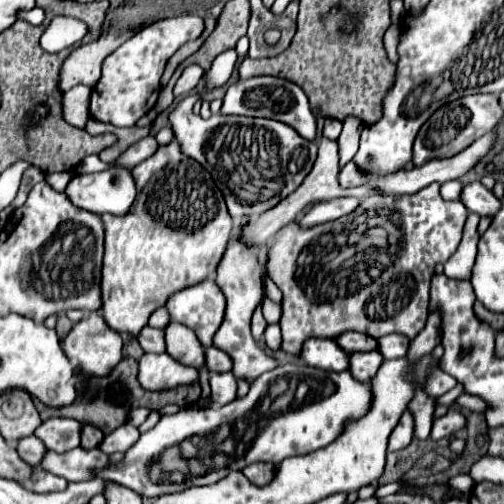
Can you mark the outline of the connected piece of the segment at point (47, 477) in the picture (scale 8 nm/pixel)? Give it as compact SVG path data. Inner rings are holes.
M44 473L34 485L32 489L34 491L44 491L44 493L50 493L50 491L64 491L68 485L68 481L62 481L62 477L56 477L52 473Z

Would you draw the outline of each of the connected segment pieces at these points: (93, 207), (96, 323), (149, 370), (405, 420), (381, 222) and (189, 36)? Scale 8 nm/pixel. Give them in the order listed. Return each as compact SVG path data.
M110 167L100 173L76 175L66 187L76 207L104 215L126 215L136 197L136 181L128 167Z
M92 311L90 317L72 325L68 335L62 339L62 351L84 377L106 377L122 359L122 337L104 323L100 311Z
M144 353L140 357L138 381L148 391L166 391L180 385L192 385L200 381L196 369L180 365L168 353Z
M404 411L400 423L394 427L390 441L388 441L388 451L400 451L408 447L414 439L414 417L410 411Z
M432 183L414 195L374 195L362 201L366 203L356 211L332 223L316 225L312 229L300 229L296 223L290 223L272 239L268 275L284 293L280 319L282 351L300 355L310 337L336 339L346 331L366 333L374 339L390 333L412 339L424 329L434 267L446 263L456 251L468 219L468 209L460 201L444 201L438 183Z
M184 13L172 19L162 19L140 29L134 37L122 43L112 55L106 57L102 67L102 77L96 83L90 99L90 113L96 121L110 123L116 127L132 127L146 115L160 93L160 77L164 73L166 61L188 41L194 41L204 31L204 19L194 14Z

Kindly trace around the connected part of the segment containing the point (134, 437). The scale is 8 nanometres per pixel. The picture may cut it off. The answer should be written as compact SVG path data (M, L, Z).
M126 423L126 425L118 427L116 431L112 431L110 435L106 435L104 445L100 445L100 449L102 449L104 453L108 453L108 455L112 455L112 453L116 453L116 451L126 453L138 439L140 439L140 431L138 431L134 425Z

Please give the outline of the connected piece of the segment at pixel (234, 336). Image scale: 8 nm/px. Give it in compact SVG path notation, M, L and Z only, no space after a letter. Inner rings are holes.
M244 217L234 227L232 239L230 239L226 253L224 253L224 257L218 265L218 271L216 271L216 285L226 295L226 315L224 315L220 329L214 335L214 347L226 351L232 357L232 361L234 361L232 373L236 377L242 377L242 379L252 383L256 377L274 369L278 363L258 347L258 343L254 341L254 337L250 333L250 317L252 317L252 311L256 309L256 305L262 299L262 285L260 285L260 265L256 265L256 251L248 249L246 245L242 245L236 239L240 225L244 225L246 221L248 221L248 217Z

